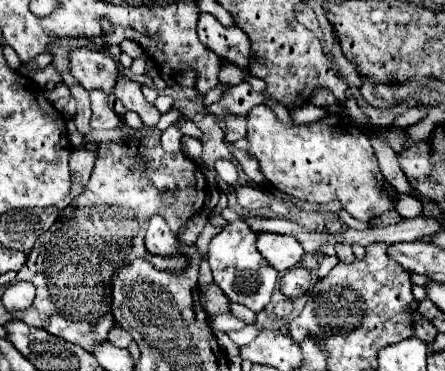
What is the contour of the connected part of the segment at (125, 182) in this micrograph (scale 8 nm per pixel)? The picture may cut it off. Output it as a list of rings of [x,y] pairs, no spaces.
[[[128,128],[128,140],[126,142],[100,142],[98,146],[98,160],[92,170],[90,182],[84,188],[84,192],[62,210],[58,220],[52,224],[52,228],[42,234],[32,252],[26,258],[26,264],[18,272],[16,280],[26,280],[36,286],[36,300],[30,306],[30,310],[18,314],[20,320],[24,320],[30,326],[42,328],[58,338],[64,338],[86,352],[94,354],[96,344],[108,342],[108,332],[116,326],[116,320],[112,316],[112,280],[118,270],[136,258],[146,258],[160,270],[168,270],[174,274],[182,274],[188,260],[185,256],[152,256],[146,250],[144,234],[148,228],[148,220],[152,214],[166,214],[166,208],[162,206],[162,192],[168,190],[176,196],[176,214],[196,214],[206,200],[206,178],[200,172],[198,164],[190,160],[186,154],[176,152],[168,154],[160,146],[160,130],[148,128],[148,132],[138,132]]]

